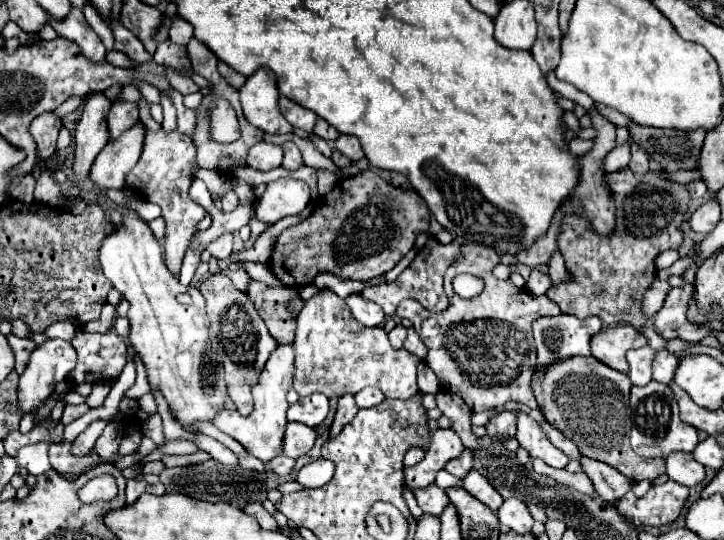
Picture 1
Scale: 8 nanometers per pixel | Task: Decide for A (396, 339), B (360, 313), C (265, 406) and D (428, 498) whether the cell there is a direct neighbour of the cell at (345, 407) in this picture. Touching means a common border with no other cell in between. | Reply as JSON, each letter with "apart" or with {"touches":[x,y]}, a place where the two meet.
{"A":"apart","B":"apart","C":"apart","D":"apart"}

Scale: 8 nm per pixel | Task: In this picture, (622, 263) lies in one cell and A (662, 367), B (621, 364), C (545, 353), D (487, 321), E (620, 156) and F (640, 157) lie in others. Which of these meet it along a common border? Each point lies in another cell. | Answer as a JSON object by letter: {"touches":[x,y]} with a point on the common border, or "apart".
{"A":"apart","B":{"touches":[623,323]},"C":{"touches":[585,318]},"D":{"touches":[555,303]},"E":{"touches":[617,170]},"F":{"touches":[636,172]}}

